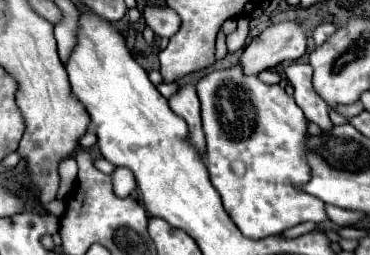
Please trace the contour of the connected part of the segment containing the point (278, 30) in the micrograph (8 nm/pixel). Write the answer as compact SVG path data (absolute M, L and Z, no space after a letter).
M278 23L264 29L242 53L240 67L246 75L274 69L282 61L294 61L306 51L306 31L296 23Z

